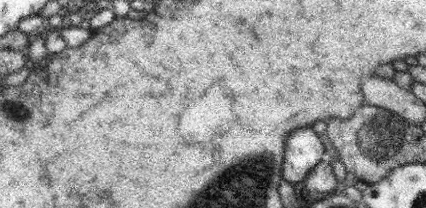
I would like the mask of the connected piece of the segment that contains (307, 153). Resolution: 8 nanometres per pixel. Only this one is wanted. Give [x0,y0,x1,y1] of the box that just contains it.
[284,127,325,187]

